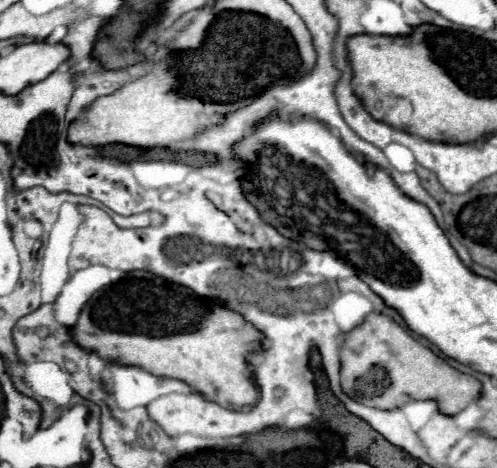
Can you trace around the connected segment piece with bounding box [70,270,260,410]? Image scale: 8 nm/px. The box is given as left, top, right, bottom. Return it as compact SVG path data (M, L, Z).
M130 272L124 280L98 290L86 302L78 322L70 328L70 336L78 346L98 352L100 358L108 362L138 366L160 378L182 380L206 400L226 408L252 408L252 394L254 404L260 398L256 384L252 386L252 372L248 372L248 364L244 360L244 356L260 342L260 332L256 332L256 328L252 328L252 324L248 324L240 314L230 312L208 298L200 298L188 288L166 282L150 272Z

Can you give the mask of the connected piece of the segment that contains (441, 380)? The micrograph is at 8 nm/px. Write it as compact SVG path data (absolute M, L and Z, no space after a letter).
M368 314L360 326L344 334L344 342L340 346L340 384L344 394L364 406L385 411L412 400L436 400L442 414L454 416L480 394L480 382L474 376L452 368L384 314Z

